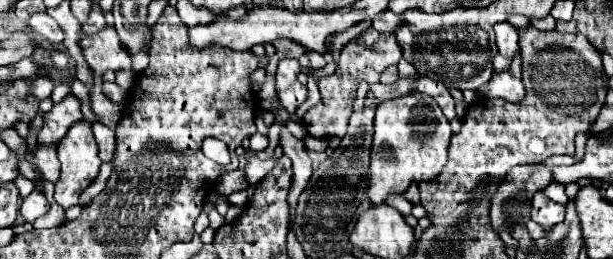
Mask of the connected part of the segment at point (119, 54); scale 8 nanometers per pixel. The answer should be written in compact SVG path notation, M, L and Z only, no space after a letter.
M105 27L95 35L83 35L79 47L89 63L89 69L93 71L93 81L97 85L101 85L101 75L107 69L131 71L131 57L123 55L123 47L119 47L119 37L115 35L115 29Z

